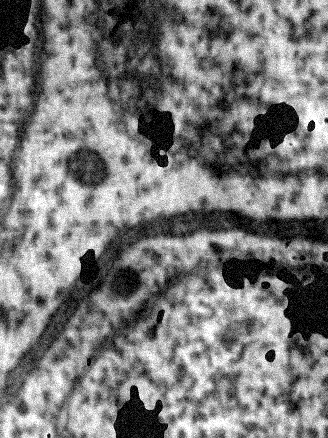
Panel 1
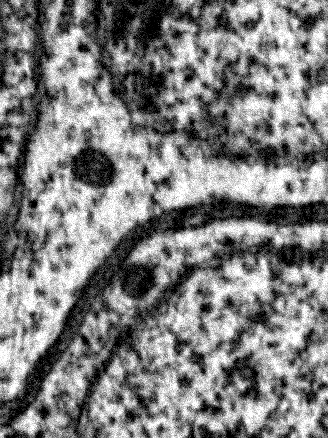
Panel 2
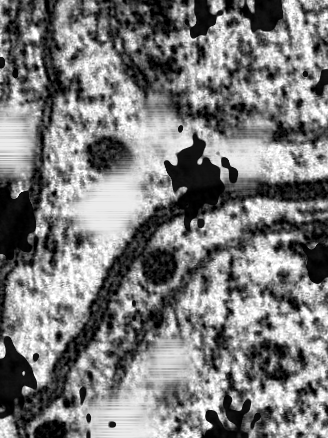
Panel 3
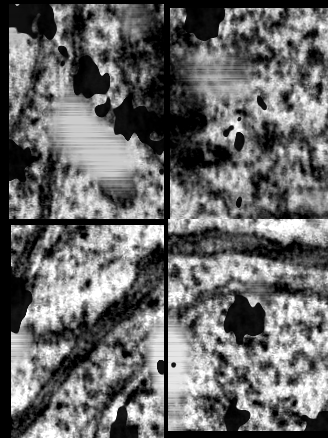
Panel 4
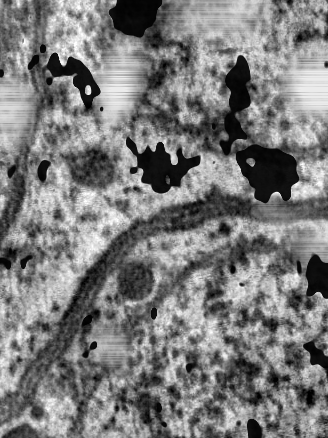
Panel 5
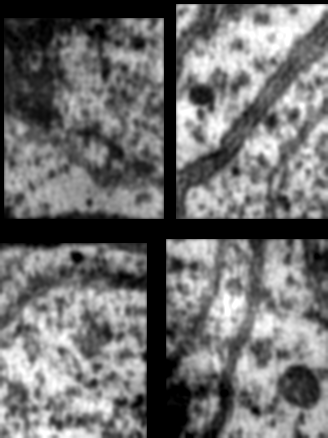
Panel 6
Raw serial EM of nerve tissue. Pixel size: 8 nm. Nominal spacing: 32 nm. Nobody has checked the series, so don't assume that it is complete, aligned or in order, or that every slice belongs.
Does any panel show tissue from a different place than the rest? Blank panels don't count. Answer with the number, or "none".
none

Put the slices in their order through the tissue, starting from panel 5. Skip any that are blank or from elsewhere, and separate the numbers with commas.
5, 3, 2, 1, 6, 4

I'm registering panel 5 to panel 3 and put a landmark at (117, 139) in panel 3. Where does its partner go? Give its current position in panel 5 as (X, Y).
(101, 151)

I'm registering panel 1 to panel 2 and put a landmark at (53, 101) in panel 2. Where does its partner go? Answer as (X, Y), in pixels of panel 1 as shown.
(50, 99)

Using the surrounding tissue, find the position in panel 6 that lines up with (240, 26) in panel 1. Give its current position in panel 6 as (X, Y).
(131, 30)

